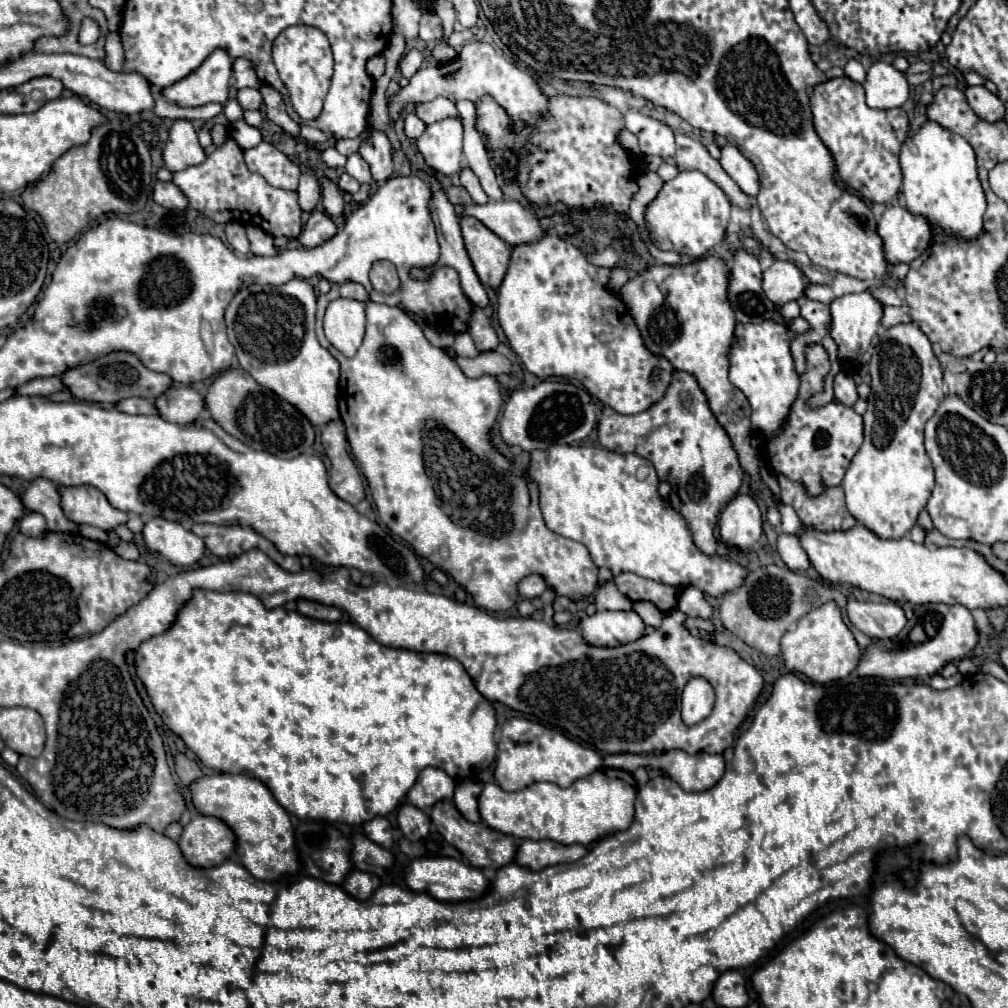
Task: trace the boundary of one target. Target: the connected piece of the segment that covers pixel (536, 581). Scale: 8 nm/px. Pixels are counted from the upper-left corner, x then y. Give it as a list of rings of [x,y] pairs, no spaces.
[[[529,575],[527,579],[521,579],[519,585],[517,585],[517,593],[527,597],[527,599],[539,597],[545,589],[547,589],[547,585],[545,585],[545,581],[539,575]]]

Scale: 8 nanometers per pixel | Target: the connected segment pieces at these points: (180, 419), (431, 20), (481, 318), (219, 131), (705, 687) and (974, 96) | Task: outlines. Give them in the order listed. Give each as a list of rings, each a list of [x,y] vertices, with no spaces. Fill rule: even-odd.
[[[173,385],[167,393],[155,399],[155,405],[169,423],[193,423],[197,421],[205,411],[205,399],[203,395],[185,385]]]
[[[431,11],[425,13],[419,21],[419,37],[425,41],[441,41],[443,39],[443,25],[441,19]]]
[[[475,307],[473,313],[471,313],[471,319],[469,319],[469,335],[473,337],[475,345],[479,351],[493,351],[497,345],[499,345],[499,339],[497,339],[497,333],[495,329],[491,327],[491,321],[489,317],[483,313],[483,309]]]
[[[213,125],[213,127],[211,127],[211,135],[213,135],[213,143],[215,143],[215,147],[221,147],[221,145],[227,141],[229,129],[227,129],[225,125]]]
[[[703,677],[691,679],[683,689],[681,717],[685,725],[695,725],[703,721],[713,711],[713,703],[715,703],[713,687]]]
[[[983,85],[967,87],[965,95],[967,95],[971,109],[977,113],[977,117],[981,117],[985,121],[1003,121],[1005,119],[1003,101],[997,95],[989,93]]]

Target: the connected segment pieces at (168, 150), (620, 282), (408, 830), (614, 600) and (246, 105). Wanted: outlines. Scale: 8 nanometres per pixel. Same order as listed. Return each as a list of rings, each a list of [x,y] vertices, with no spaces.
[[[175,121],[169,129],[169,139],[163,149],[163,159],[169,171],[181,171],[205,161],[205,151],[197,141],[197,131],[189,121]]]
[[[615,268],[615,270],[611,270],[607,287],[609,287],[611,291],[619,292],[628,280],[629,275],[624,268]]]
[[[405,803],[405,805],[399,809],[397,823],[399,823],[403,835],[405,835],[409,841],[419,841],[419,839],[427,837],[429,827],[431,827],[431,819],[429,819],[421,809],[417,809],[415,805],[409,805],[409,803]]]
[[[609,581],[609,583],[603,583],[595,591],[595,605],[599,611],[605,611],[605,609],[625,609],[627,611],[631,601],[623,593],[619,593],[613,581]]]
[[[239,89],[237,91],[237,101],[243,109],[259,109],[263,103],[263,97],[257,89]]]

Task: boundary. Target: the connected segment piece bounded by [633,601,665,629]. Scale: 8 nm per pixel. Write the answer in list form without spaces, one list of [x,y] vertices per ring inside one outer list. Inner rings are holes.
[[[635,601],[633,603],[633,611],[639,613],[639,617],[645,621],[645,625],[651,625],[651,627],[659,627],[661,621],[663,621],[663,613],[661,609],[657,609],[655,605],[649,605],[649,601]]]

